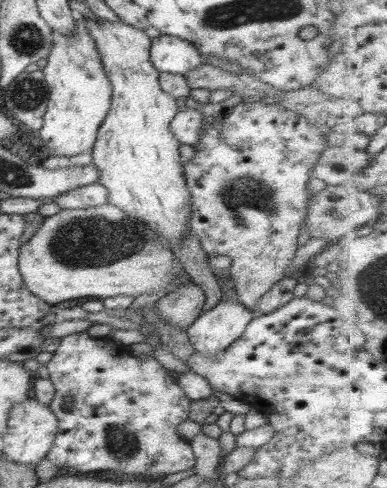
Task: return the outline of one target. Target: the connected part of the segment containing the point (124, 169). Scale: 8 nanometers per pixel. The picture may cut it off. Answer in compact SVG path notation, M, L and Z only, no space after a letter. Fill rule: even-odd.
M84 18L86 20L86 28L90 32L90 38L94 38L96 42L96 48L98 48L99 53L102 57L102 64L104 65L104 70L106 71L107 77L110 79L112 85L112 101L111 101L111 110L108 112L106 119L103 120L103 124L98 129L98 134L93 144L92 148L92 164L96 166L99 170L99 175L95 180L96 183L105 186L108 189L108 200L109 205L114 205L123 210L128 216L135 218L138 222L143 222L147 224L152 230L155 230L160 237L160 243L164 247L170 247L173 249L174 246L180 247L182 240L178 240L179 236L189 228L190 217L192 214L191 211L191 196L190 191L187 189L186 181L183 173L182 160L180 160L180 144L181 142L176 138L176 135L171 131L171 122L172 119L176 117L178 113L178 104L176 104L176 99L168 95L164 90L161 89L159 83L159 74L161 73L153 64L150 58L150 48L152 48L152 40L145 31L141 29L133 28L132 26L126 23L112 23L102 18L97 18L96 22L90 20L90 18Z

